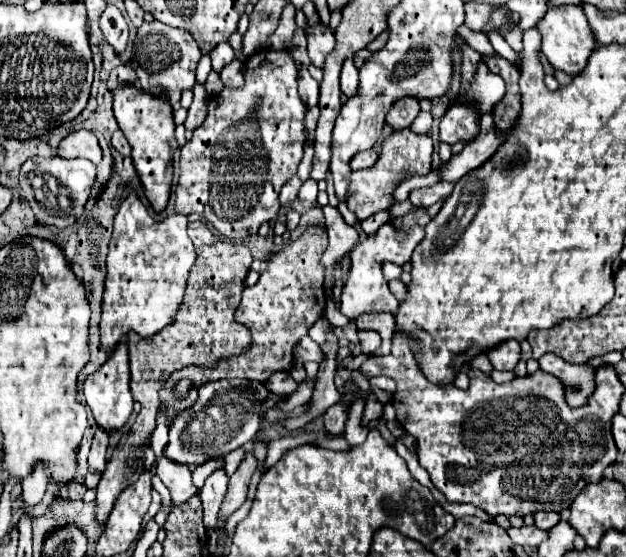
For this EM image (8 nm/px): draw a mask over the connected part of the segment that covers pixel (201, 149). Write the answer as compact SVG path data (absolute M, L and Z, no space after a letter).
M265 49L259 51L257 55L251 55L247 61L245 61L245 85L241 89L223 89L219 95L213 95L209 99L209 113L207 113L207 119L203 121L201 127L197 127L193 131L193 137L191 141L187 141L183 147L181 147L181 173L179 173L179 183L175 187L175 213L181 213L181 215L199 215L201 219L209 221L227 241L243 241L251 235L255 235L261 227L261 223L265 221L275 221L277 213L279 213L279 191L281 187L297 173L297 165L303 157L303 145L305 145L305 125L303 125L303 119L305 119L305 111L307 111L307 105L301 101L299 93L297 93L297 67L289 55L287 49L279 51L277 53L277 61L267 61L265 63Z

